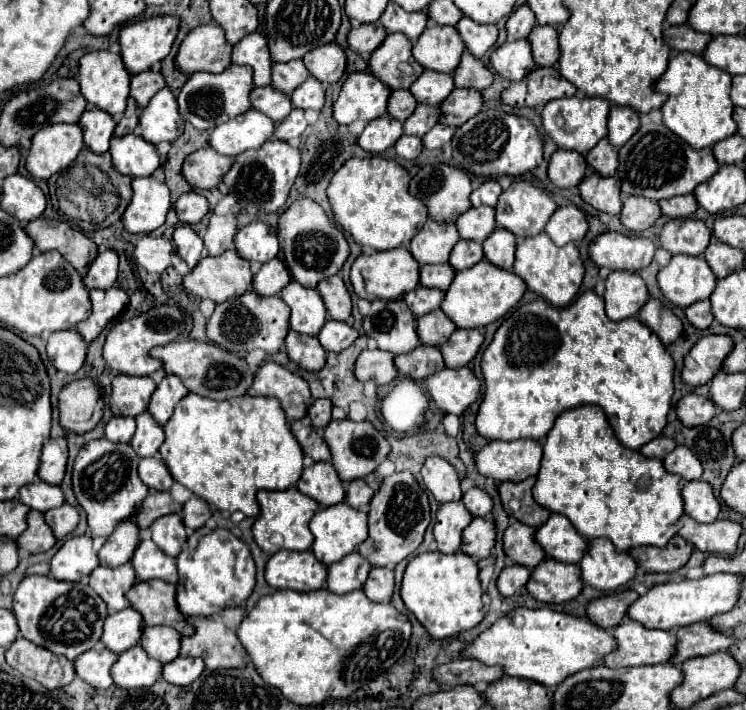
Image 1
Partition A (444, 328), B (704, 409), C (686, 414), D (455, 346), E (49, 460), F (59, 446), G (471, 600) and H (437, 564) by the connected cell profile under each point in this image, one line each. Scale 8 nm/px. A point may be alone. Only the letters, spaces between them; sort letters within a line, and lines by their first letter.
A
B C
D
E F
G H

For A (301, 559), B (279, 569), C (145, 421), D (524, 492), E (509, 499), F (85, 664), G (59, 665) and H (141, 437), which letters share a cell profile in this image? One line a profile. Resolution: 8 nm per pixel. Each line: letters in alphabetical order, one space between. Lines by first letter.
A B
C H
D E
F
G

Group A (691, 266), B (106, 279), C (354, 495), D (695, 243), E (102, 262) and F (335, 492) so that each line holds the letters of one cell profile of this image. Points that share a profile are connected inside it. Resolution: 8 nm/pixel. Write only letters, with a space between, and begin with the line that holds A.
A
B E
C
D
F

